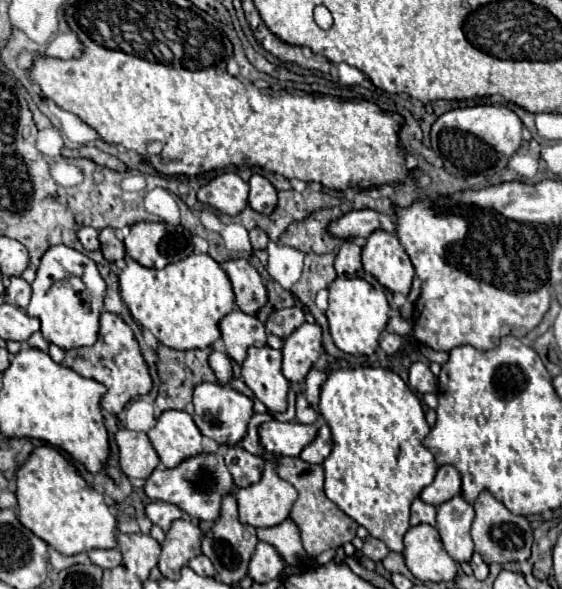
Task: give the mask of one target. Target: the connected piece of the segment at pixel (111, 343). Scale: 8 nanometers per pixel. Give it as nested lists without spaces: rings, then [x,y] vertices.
[[[104,311],[100,317],[98,341],[90,347],[66,351],[64,365],[82,377],[88,377],[88,379],[94,379],[94,381],[100,381],[102,385],[106,385],[108,391],[102,397],[102,409],[106,409],[112,415],[118,415],[130,399],[142,397],[142,395],[150,393],[150,389],[152,389],[150,369],[140,353],[140,345],[134,337],[134,331],[118,315],[108,313],[108,311]]]

